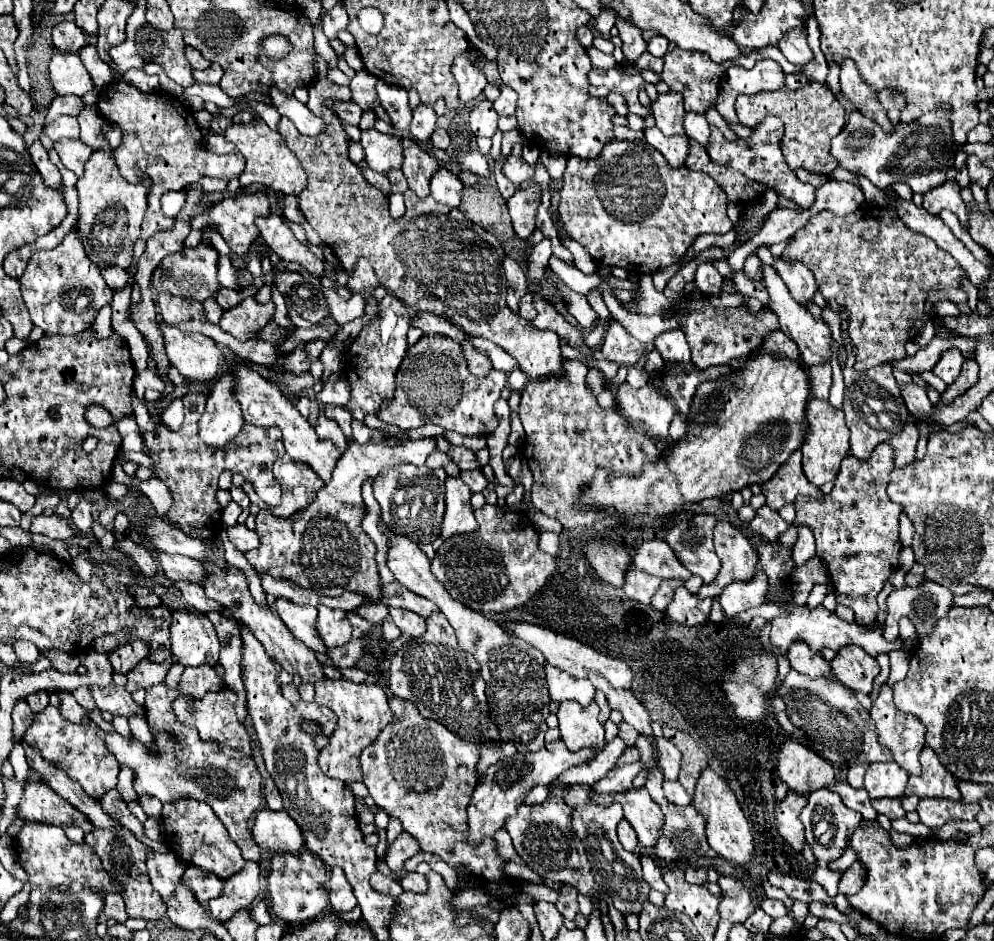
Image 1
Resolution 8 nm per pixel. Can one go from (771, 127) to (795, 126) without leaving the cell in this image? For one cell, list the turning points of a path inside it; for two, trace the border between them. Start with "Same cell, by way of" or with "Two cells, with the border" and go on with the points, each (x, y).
Two cells, with the border (752, 127), (757, 126), (757, 123), (760, 123), (761, 119), (764, 119), (766, 116), (780, 118), (785, 128), (782, 150), (786, 164), (789, 166)

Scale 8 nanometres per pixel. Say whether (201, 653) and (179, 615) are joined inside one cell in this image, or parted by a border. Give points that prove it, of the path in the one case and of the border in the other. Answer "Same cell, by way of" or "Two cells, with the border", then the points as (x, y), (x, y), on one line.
Same cell, by way of (205, 646)

